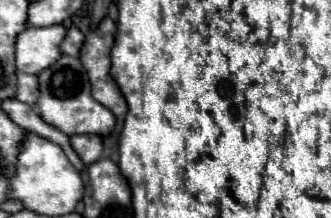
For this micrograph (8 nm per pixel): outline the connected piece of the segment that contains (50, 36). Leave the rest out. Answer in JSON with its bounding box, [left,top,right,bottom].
[16,25,66,75]

